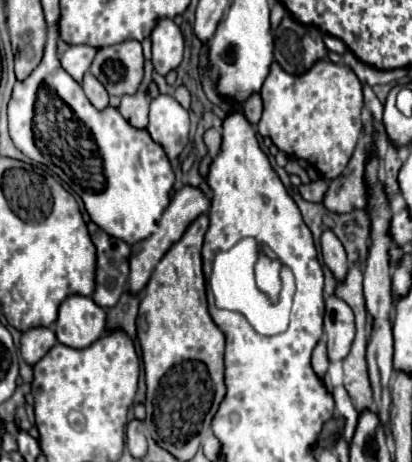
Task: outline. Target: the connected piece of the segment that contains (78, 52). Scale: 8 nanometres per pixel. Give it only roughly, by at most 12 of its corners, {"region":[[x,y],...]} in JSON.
{"region":[[69,46],[61,54],[65,72],[81,84],[95,48]]}

